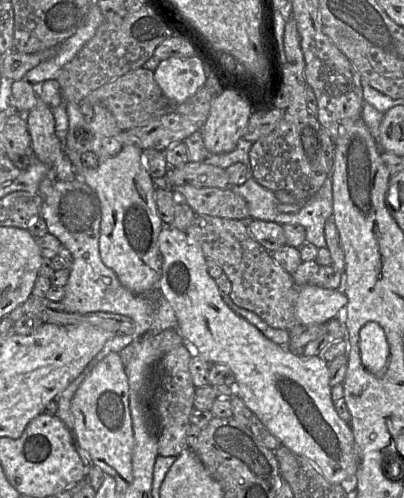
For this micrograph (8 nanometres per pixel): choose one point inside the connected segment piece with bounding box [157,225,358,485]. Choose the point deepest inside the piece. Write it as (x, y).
(290, 393)

